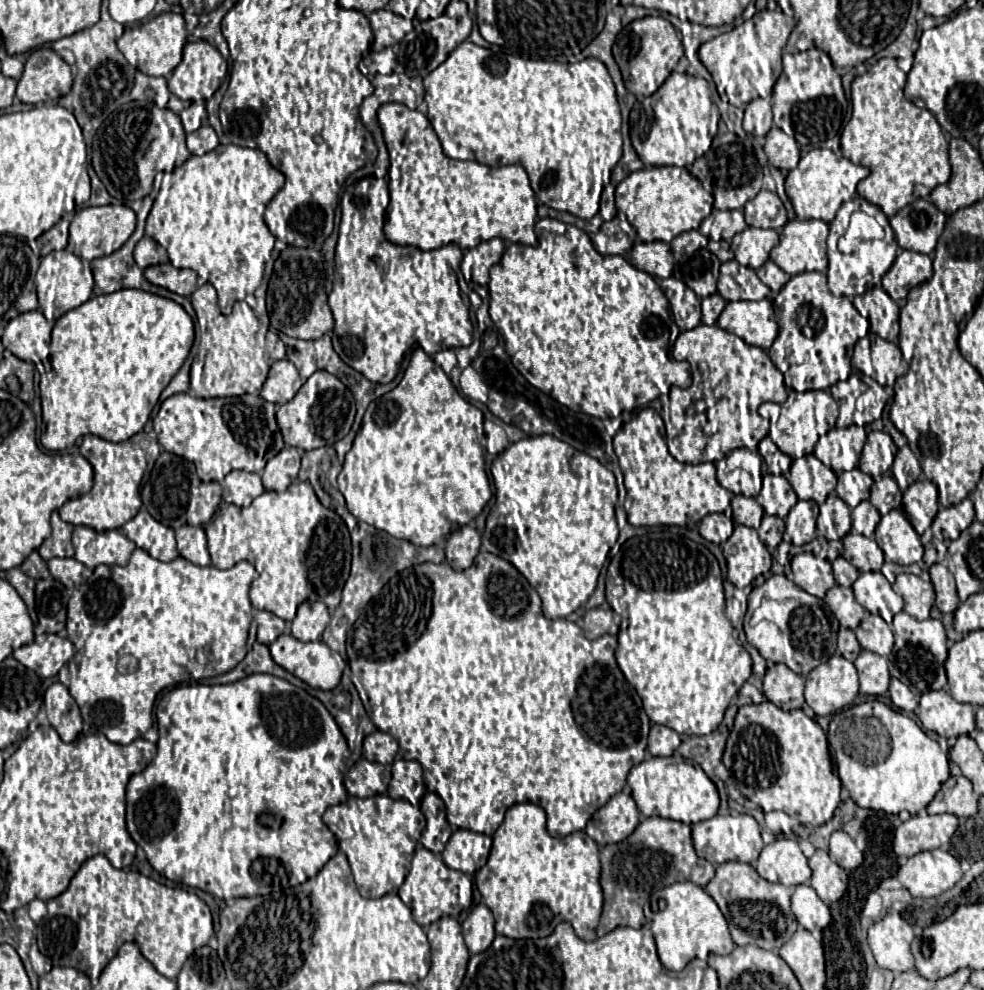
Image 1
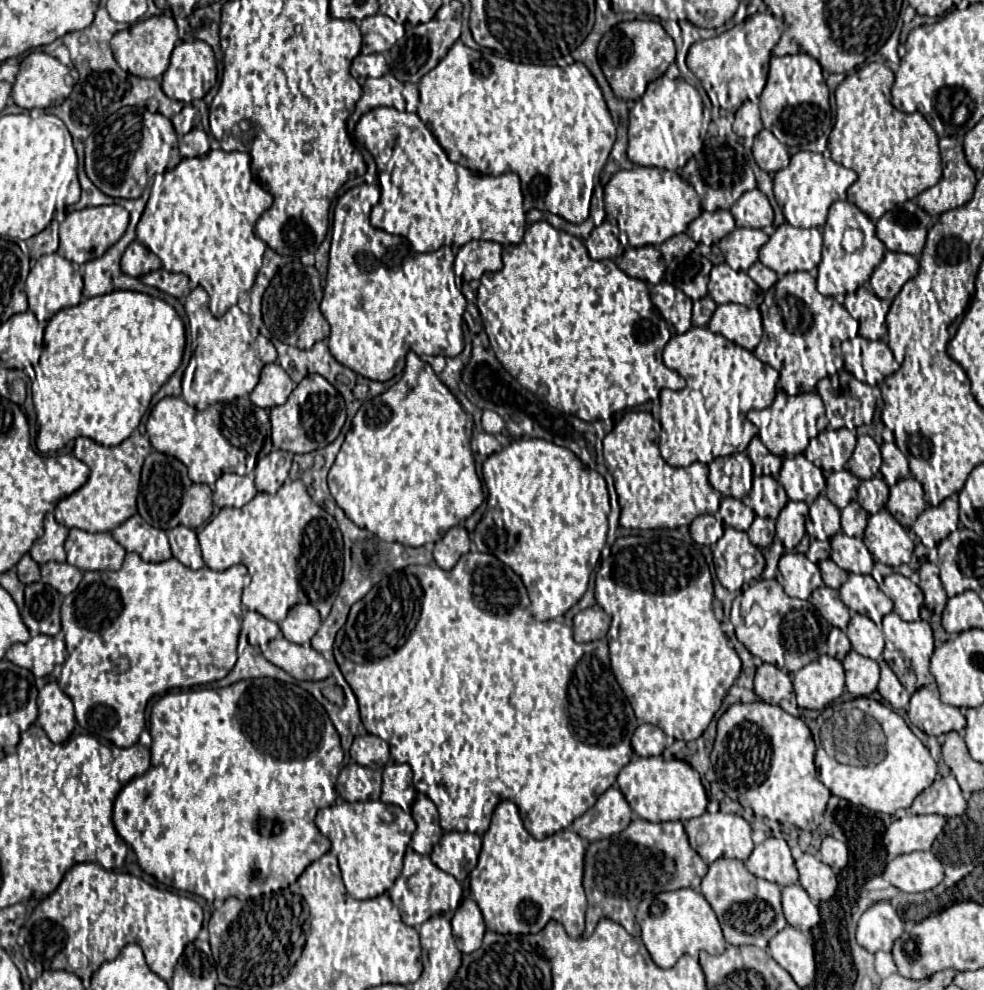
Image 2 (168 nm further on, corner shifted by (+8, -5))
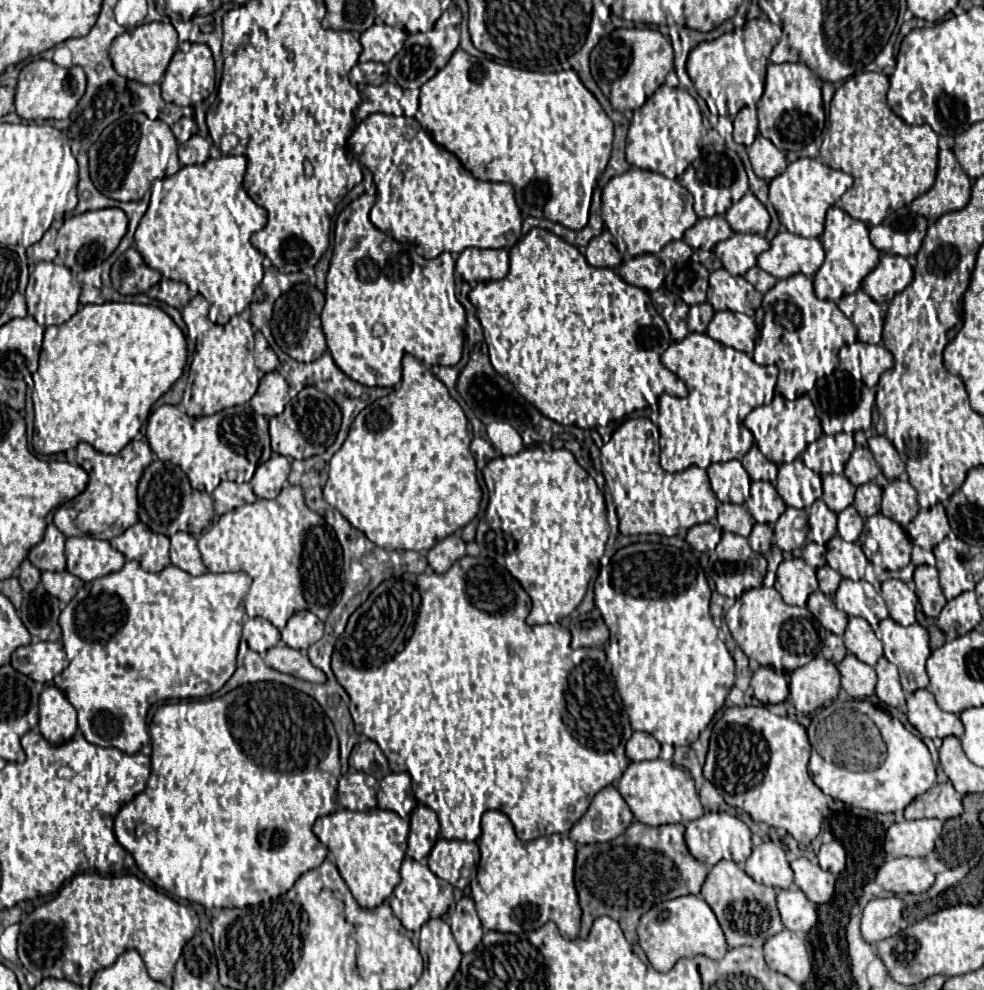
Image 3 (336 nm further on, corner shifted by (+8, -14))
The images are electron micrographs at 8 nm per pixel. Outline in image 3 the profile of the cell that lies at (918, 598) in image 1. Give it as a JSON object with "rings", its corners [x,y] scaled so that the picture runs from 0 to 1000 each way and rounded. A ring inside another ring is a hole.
{"rings":[[[900,586],[896,588],[896,602],[900,606],[904,624],[917,632],[925,632],[931,628],[929,618],[933,604],[917,586]]]}

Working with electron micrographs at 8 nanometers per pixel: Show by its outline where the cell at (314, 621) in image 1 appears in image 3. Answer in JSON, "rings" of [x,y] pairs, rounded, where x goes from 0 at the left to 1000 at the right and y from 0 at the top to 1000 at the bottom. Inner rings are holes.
{"rings":[[[301,618],[287,636],[287,646],[301,657],[311,657],[323,648],[329,640],[329,628],[323,626],[317,618]]]}

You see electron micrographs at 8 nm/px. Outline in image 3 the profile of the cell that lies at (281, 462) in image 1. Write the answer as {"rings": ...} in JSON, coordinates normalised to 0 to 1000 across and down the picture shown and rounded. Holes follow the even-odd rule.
{"rings":[[[276,459],[272,467],[260,473],[254,489],[262,503],[280,503],[289,493],[293,479],[295,479],[295,467],[285,459]]]}

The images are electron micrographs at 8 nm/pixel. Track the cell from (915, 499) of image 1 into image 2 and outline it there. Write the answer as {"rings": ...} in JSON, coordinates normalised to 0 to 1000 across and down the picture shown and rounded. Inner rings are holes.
{"rings":[[[929,482],[915,484],[909,492],[904,492],[904,504],[900,508],[900,514],[915,530],[927,534],[933,520],[941,514],[937,490]]]}

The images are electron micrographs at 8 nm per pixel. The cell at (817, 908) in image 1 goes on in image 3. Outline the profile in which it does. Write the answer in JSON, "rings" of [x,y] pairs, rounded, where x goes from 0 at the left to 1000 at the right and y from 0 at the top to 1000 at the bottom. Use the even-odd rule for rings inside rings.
{"rings":[[[805,895],[793,899],[789,905],[795,933],[811,943],[819,943],[829,933],[829,915],[819,907],[819,903]]]}

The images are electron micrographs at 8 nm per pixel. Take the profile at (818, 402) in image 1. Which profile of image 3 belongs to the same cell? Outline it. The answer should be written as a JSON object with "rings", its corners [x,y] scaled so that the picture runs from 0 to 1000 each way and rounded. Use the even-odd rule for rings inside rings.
{"rings":[[[820,398],[811,401],[808,405],[799,404],[795,400],[787,400],[783,408],[766,412],[758,420],[756,430],[766,438],[772,457],[789,469],[809,465],[823,447],[836,438],[833,424],[829,420],[829,413]]]}

